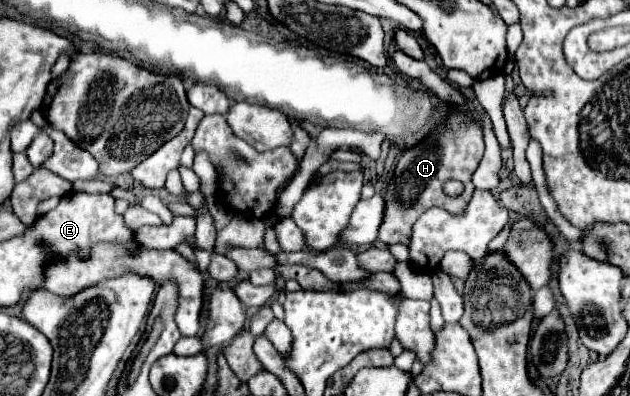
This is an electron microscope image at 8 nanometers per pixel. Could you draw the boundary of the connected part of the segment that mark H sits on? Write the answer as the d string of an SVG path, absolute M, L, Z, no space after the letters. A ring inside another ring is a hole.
M395 52L393 56L395 68L405 74L411 80L417 80L425 90L433 92L439 100L443 100L449 106L447 120L431 130L419 144L405 148L399 156L399 162L393 170L393 178L389 182L395 182L395 186L387 186L385 190L385 214L383 224L379 228L379 240L383 244L409 244L411 240L411 226L415 220L429 210L431 206L441 206L447 212L453 212L455 216L459 212L467 210L467 200L471 200L475 186L471 182L473 172L479 166L479 160L483 156L483 134L481 126L469 112L463 96L459 90L455 90L447 80L443 80L437 72L433 72L427 62L413 60L411 56L403 52ZM445 180L459 180L465 184L465 192L459 198L449 198L443 194L443 182Z

